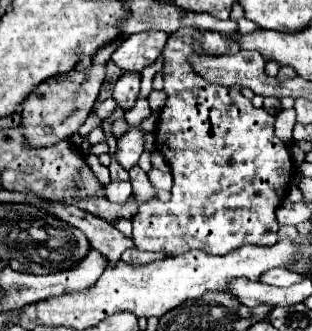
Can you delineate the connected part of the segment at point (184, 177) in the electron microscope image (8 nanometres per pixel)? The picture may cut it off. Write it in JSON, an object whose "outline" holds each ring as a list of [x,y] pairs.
{"outline":[[[192,27],[178,29],[168,37],[164,47],[164,91],[168,93],[166,107],[158,115],[156,125],[156,149],[162,149],[166,163],[170,165],[174,187],[170,201],[144,201],[136,217],[132,217],[132,241],[140,251],[162,251],[166,255],[186,253],[188,249],[202,249],[210,255],[224,255],[244,243],[272,245],[278,239],[276,209],[286,197],[294,181],[294,161],[286,143],[274,133],[274,117],[264,107],[254,107],[250,99],[230,87],[216,85],[194,73],[190,55],[198,55],[196,43],[210,55],[232,55],[240,47],[232,37],[224,37],[214,31],[198,31]]]}

